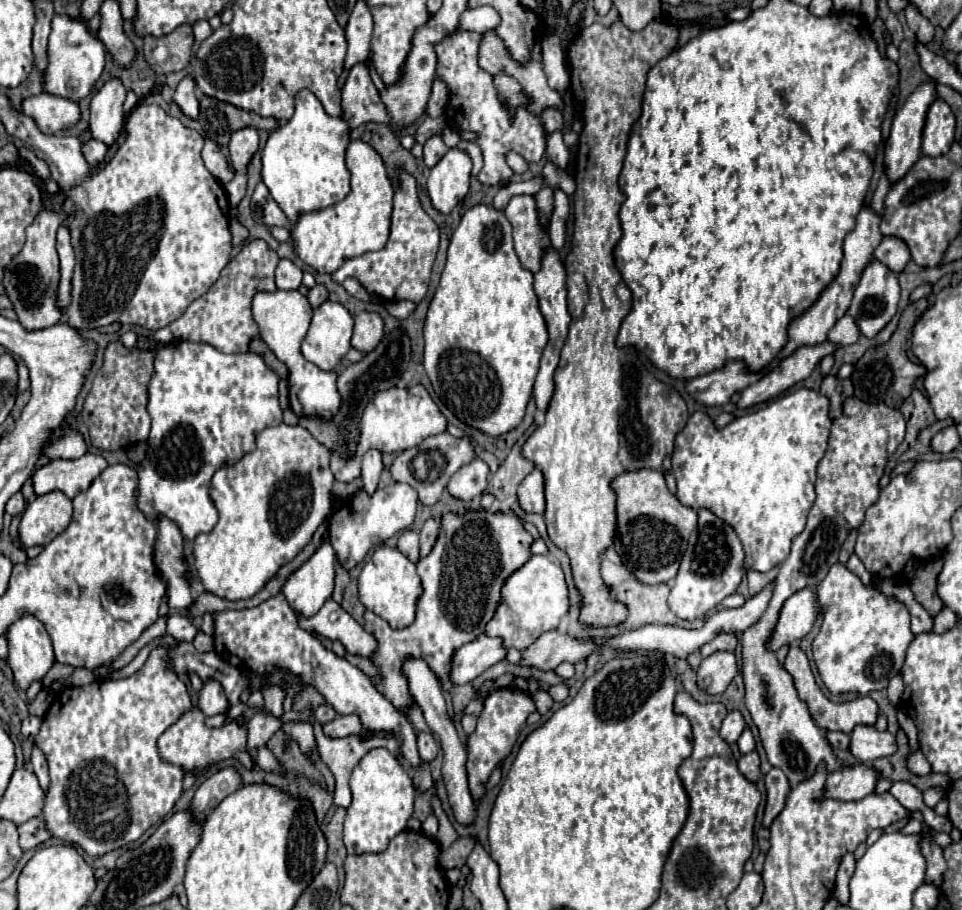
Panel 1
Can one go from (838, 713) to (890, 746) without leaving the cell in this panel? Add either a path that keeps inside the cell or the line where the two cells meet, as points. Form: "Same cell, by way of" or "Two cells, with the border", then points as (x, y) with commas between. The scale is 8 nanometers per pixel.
Two cells, with the border (850, 735), (852, 733), (852, 730), (857, 725), (875, 725)

